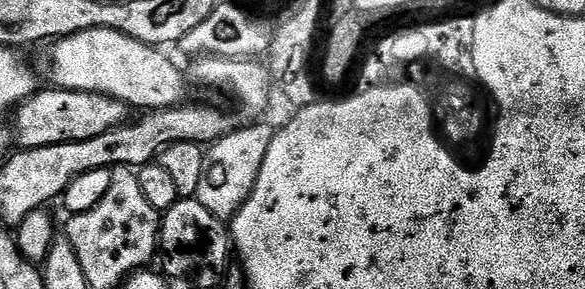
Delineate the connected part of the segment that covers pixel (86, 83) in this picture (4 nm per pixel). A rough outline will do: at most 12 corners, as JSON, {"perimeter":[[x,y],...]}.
{"perimeter":[[115,30],[52,45],[52,83],[130,109],[175,108],[187,76]]}

